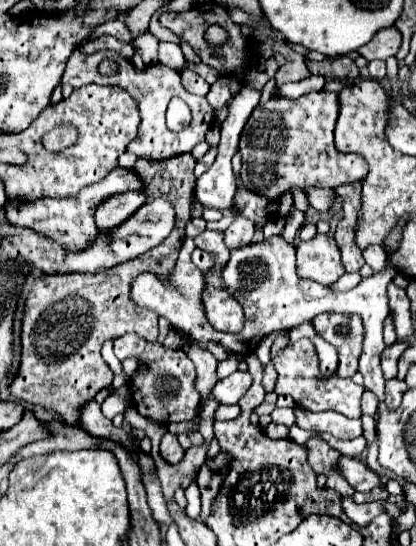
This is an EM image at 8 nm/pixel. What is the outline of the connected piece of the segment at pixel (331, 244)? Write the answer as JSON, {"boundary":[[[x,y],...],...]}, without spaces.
{"boundary":[[[316,234],[308,242],[300,242],[296,250],[298,274],[320,284],[334,284],[342,274],[344,266],[340,260],[338,244],[328,234]]]}

